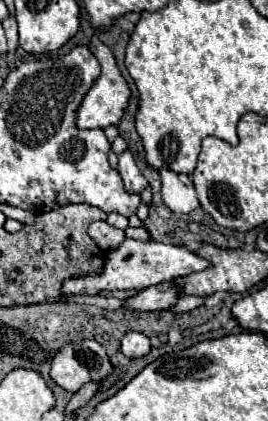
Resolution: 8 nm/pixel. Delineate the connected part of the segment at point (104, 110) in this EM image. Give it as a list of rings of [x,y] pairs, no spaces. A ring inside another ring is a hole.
[[[97,44],[95,56],[97,56],[97,60],[99,60],[99,64],[101,64],[101,74],[99,74],[99,78],[91,84],[91,90],[83,96],[83,102],[81,102],[81,106],[79,106],[79,110],[77,110],[77,122],[75,122],[75,124],[77,124],[81,130],[85,130],[85,128],[117,126],[119,120],[121,120],[121,116],[123,116],[123,112],[125,112],[125,108],[127,108],[127,104],[129,104],[129,94],[131,94],[127,82],[123,80],[119,68],[117,68],[117,64],[115,64],[115,58],[113,58],[111,50],[109,50],[105,44]]]

